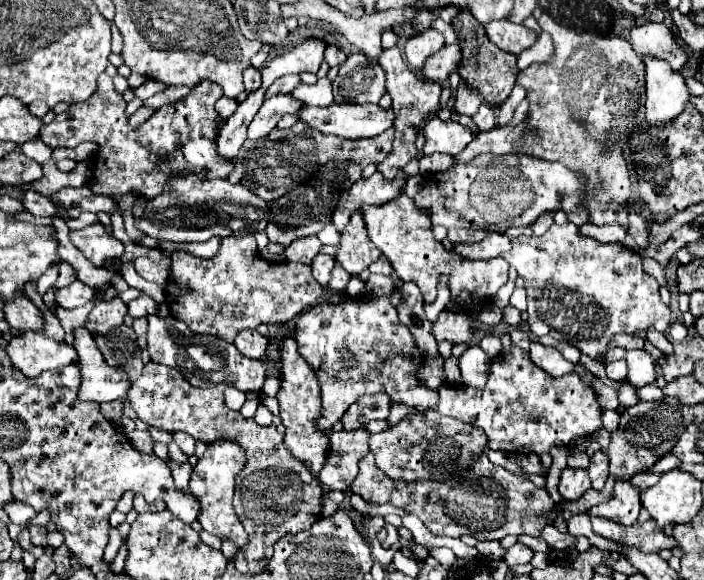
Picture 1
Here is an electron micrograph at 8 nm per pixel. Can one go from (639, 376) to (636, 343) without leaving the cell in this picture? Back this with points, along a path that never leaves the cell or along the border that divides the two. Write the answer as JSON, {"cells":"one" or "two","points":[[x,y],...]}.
{"cells":"two","points":[[627,351],[643,350],[645,353],[648,353],[649,357],[652,357],[656,362]]}

